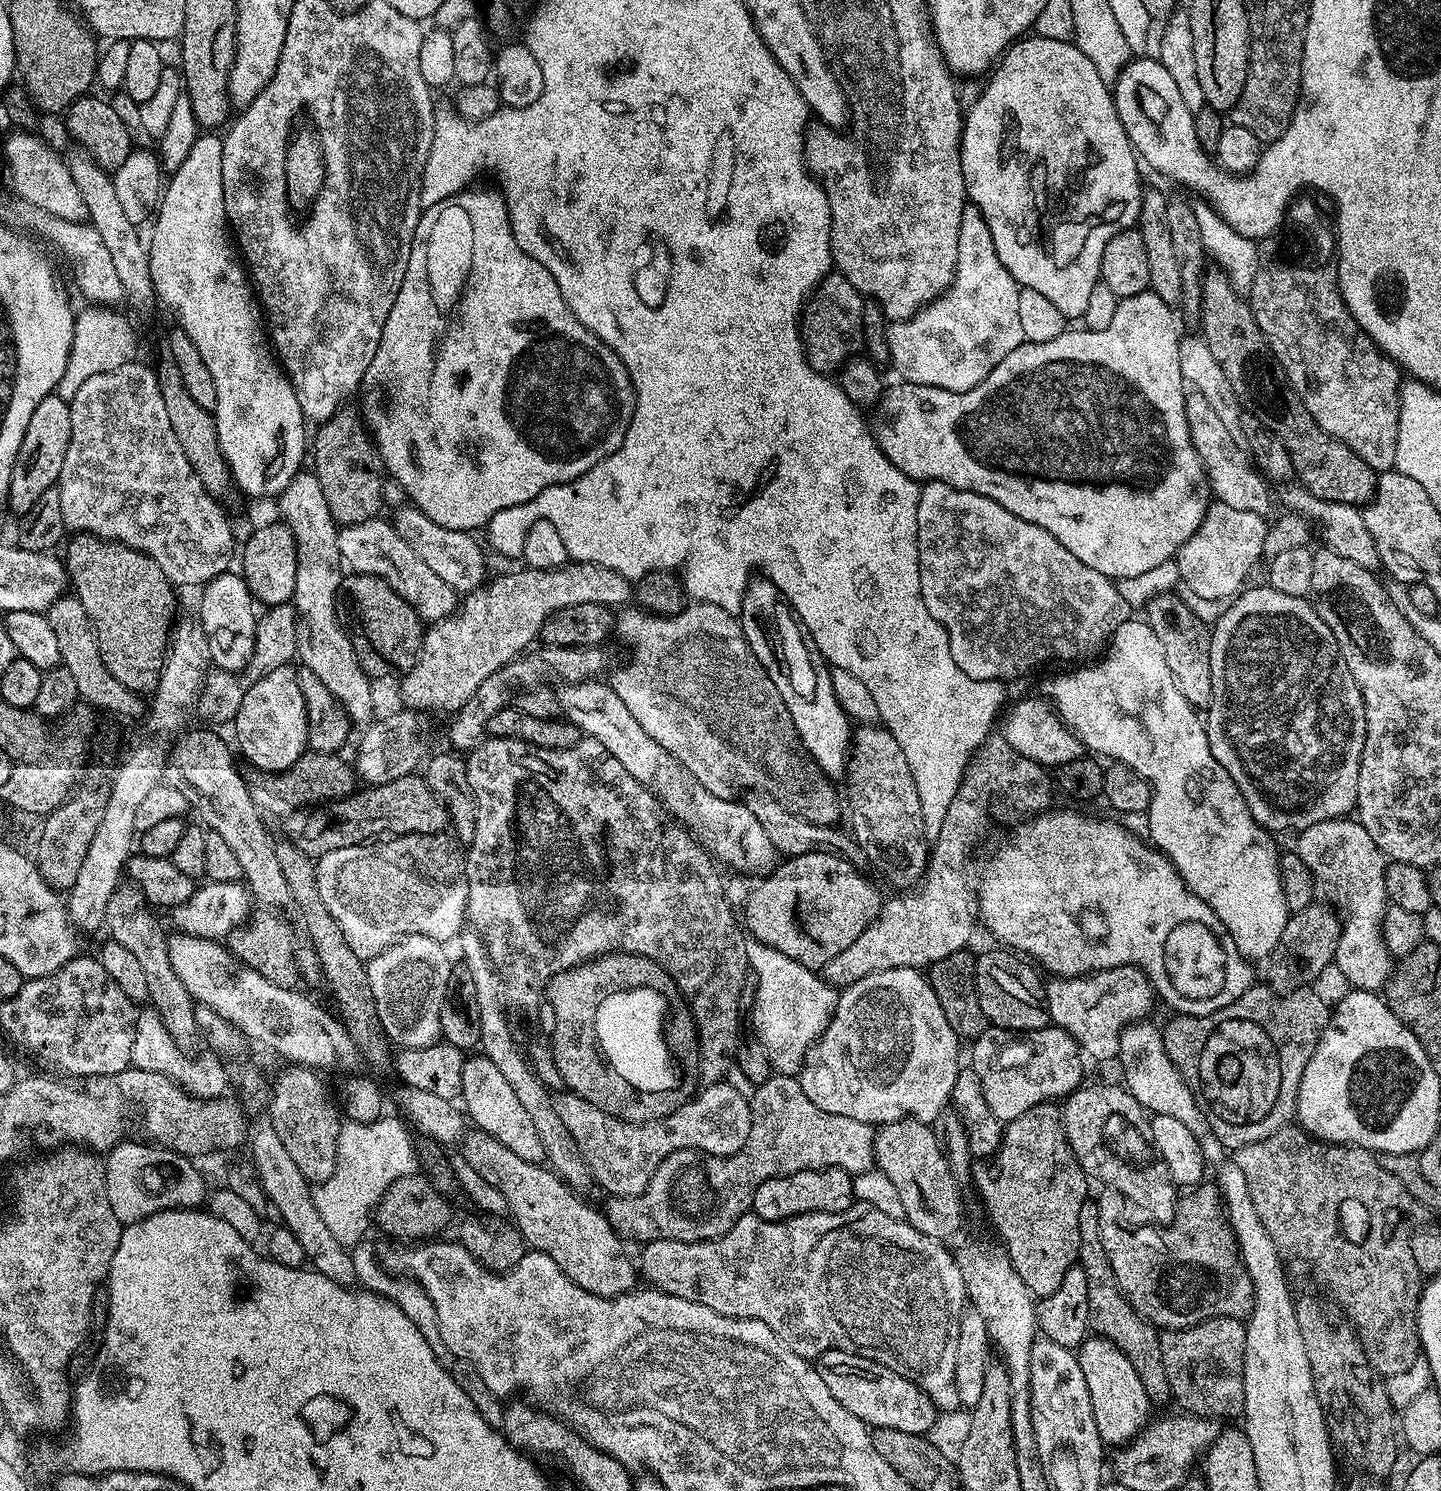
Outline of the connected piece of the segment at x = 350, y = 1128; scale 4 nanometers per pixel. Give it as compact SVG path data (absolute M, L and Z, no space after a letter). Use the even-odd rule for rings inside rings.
M384 1114L374 1121L349 1119L341 1123L337 1165L330 1178L320 1182L314 1192L318 1214L322 1217L322 1222L326 1222L330 1234L341 1235L340 1215L343 1212L357 1212L360 1216L368 1212L369 1215L393 1182L417 1171L416 1148L412 1145L413 1133L409 1125L403 1119L400 1120Z

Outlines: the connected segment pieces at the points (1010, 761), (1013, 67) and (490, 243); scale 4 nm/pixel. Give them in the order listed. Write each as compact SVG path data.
M993 734L984 741L983 746L973 756L971 764L964 772L962 782L958 786L958 794L954 794L954 802L950 802L950 810L946 810L946 818L942 818L942 826L936 831L934 843L928 854L928 869L915 890L907 894L896 894L893 900L885 899L880 905L880 913L858 934L858 939L851 946L846 946L838 958L830 961L826 969L829 984L843 990L848 985L858 982L875 972L891 968L927 969L934 962L946 958L955 952L963 952L969 947L968 939L972 936L972 927L978 924L978 904L974 892L966 885L960 884L960 871L972 852L972 847L984 836L988 828L988 811L992 808L995 796L1005 796L1020 812L1039 814L1049 807L1048 799L1054 793L1054 784L1050 779L1049 769L1043 764L1034 762L1025 756L1019 756L1006 742L1002 734Z
M1035 34L1021 38L999 57L991 76L992 81L988 85L986 83L983 85L976 101L966 108L964 131L960 134L964 191L967 199L986 218L986 226L990 226L990 238L994 238L994 250L1002 266L1010 270L1016 283L1038 290L1038 294L1046 294L1051 304L1057 310L1062 310L1065 318L1069 321L1079 321L1086 314L1086 305L1094 286L1100 283L1102 250L1106 250L1106 242L1110 242L1110 238L1114 238L1114 234L1118 234L1123 228L1136 228L1140 219L1140 207L1145 189L1140 188L1141 165L1138 163L1136 150L1132 147L1130 138L1116 113L1116 103L1112 101L1112 88L1106 82L1102 82L1102 78L1098 78L1094 62L1090 62L1090 58L1086 58L1086 54L1082 54L1082 50L1078 50L1075 43L1042 38Z
M469 186L421 211L420 221L414 230L406 278L402 278L398 298L394 298L394 306L390 306L390 314L382 326L378 350L366 370L359 393L359 407L376 441L376 449L380 451L383 471L396 479L397 486L409 496L407 499L431 521L448 530L468 533L475 533L476 528L483 529L488 519L498 514L498 510L519 508L538 494L548 491L550 486L577 480L586 474L586 470L608 459L614 450L622 446L636 405L632 379L618 354L593 332L586 330L578 318L574 318L562 298L562 290L558 290L558 282L554 282L554 274L550 274L540 260L530 258L530 254L518 246L503 195L495 187L476 187Z

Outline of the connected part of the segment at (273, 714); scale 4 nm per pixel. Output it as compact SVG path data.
M291 663L252 682L234 719L240 752L261 772L284 772L308 748L308 711L297 669Z

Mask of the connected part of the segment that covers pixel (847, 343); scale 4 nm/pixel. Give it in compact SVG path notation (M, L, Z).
M835 270L821 280L815 292L808 297L800 321L800 337L804 343L804 357L815 372L839 373L847 360L851 360L865 347L863 330L863 304L861 296L842 273Z

